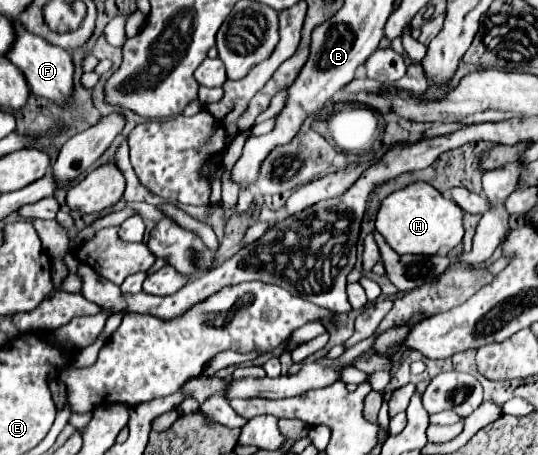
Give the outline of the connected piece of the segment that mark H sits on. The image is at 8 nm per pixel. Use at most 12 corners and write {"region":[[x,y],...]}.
{"region":[[427,182],[381,202],[375,228],[397,254],[463,238],[463,210]]}

